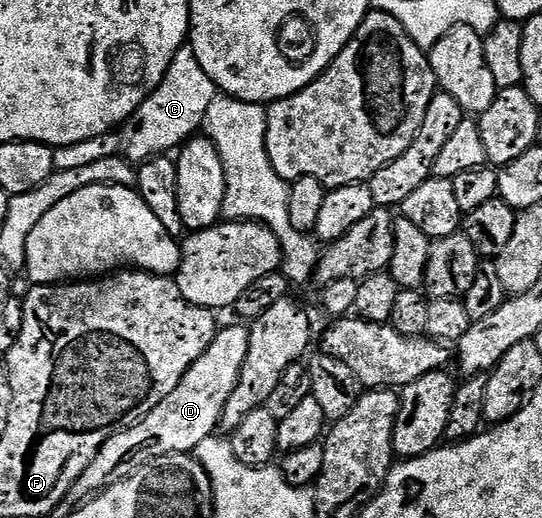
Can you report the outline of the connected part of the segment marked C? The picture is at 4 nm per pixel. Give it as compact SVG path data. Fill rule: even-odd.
M186 44L174 56L158 89L136 109L136 113L124 123L119 132L104 134L101 138L91 138L73 146L55 147L52 155L56 169L86 168L86 164L94 164L94 160L116 158L123 150L133 164L167 155L183 146L203 127L206 108L210 108L210 104L217 97L216 83L202 68L202 64L198 64L198 56L194 56L191 45Z

